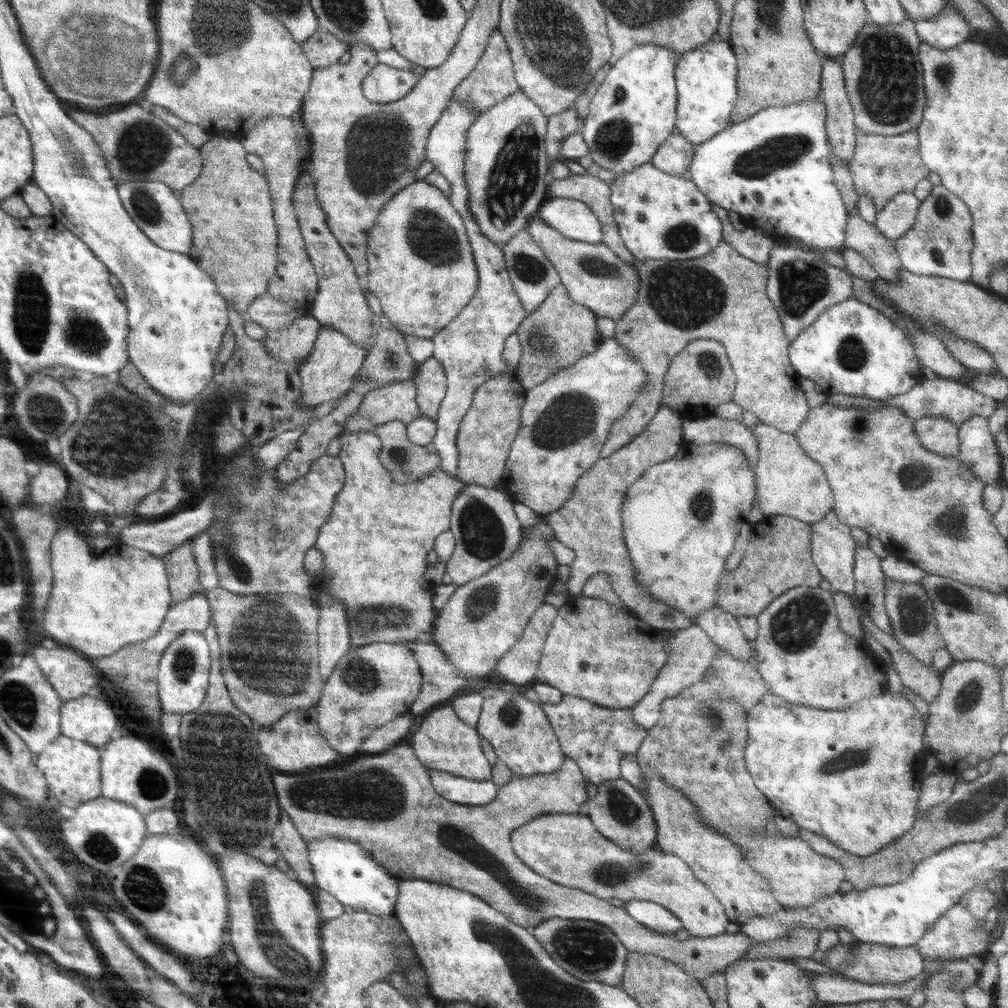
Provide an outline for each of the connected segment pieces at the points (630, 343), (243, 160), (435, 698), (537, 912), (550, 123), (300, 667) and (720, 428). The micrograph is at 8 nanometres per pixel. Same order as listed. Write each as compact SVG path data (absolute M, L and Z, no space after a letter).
M722 242L708 254L695 259L646 259L641 261L637 274L638 298L623 318L616 322L613 337L643 366L647 382L639 390L635 402L627 406L625 414L613 422L608 438L599 452L601 458L610 456L646 430L657 408L662 404L664 377L671 360L690 340L698 338L710 338L724 344L737 378L734 401L743 411L753 412L762 423L776 427L782 432L794 435L799 430L811 407L801 387L801 376L792 368L789 359L789 342L784 333L783 322L766 292L768 271L765 265L744 258L731 244Z
M212 136L199 151L203 164L201 173L192 184L179 192L179 202L188 215L193 232L192 248L188 255L214 280L228 306L232 305L241 315L246 314L264 330L282 330L295 318L308 312L288 301L274 298L267 291L270 279L277 269L278 233L273 217L270 187L264 176L266 167L258 155L247 152L240 140Z
M410 640L409 643L414 644L412 652L416 654L422 674L421 691L410 711L413 716L420 716L437 702L448 700L457 689L464 687L467 678L458 674L458 669L438 645L418 640Z
M451 706L433 709L412 736L411 747L395 746L387 752L371 754L357 760L350 758L351 754L338 754L336 760L316 768L311 766L307 769L309 774L300 774L298 778L296 772L289 773L292 776L274 774L272 780L276 786L279 807L290 817L305 842L317 841L322 837L336 837L360 843L365 851L401 881L427 880L469 892L486 901L492 908L498 909L508 920L528 930L539 922L554 917L589 920L606 925L620 939L627 951L652 954L671 960L700 983L704 977L724 971L729 964L746 956L756 945L742 932L676 940L671 934L658 933L646 928L634 920L626 909L612 905L610 900L556 884L528 868L511 847L510 833L547 813L581 812L584 802L588 800L586 780L574 760L565 756L562 766L556 772L534 776L514 775L508 784L497 787L497 797L488 804L470 806L450 802L434 790L427 769L449 772L468 780L490 781L492 768L482 753L478 736L477 728L462 722Z
M570 108L564 112L561 112L560 114L553 114L552 116L547 117L547 135L545 136L545 147L547 148L549 167L551 161L566 161L564 156L561 154L561 141L568 135L582 134L582 132L584 132L584 121L585 119L580 118L579 114L577 114L574 108Z
M220 586L206 588L205 597L212 612L221 648L221 671L230 698L254 724L271 725L287 712L303 711L314 706L322 696L324 682L320 678L318 659L319 612L314 598L296 594L235 595Z
M713 414L702 415L696 419L686 418L682 422L683 442L696 444L729 444L743 450L750 468L755 470L758 458L758 443L749 426L741 420L718 418Z

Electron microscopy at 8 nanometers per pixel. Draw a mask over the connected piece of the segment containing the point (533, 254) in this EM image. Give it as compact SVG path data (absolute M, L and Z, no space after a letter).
M528 230L518 231L504 245L500 246L505 258L505 265L509 274L509 279L514 285L516 294L519 296L524 310L528 313L536 310L550 294L550 291L561 284L561 278L554 268L554 265L546 258L542 249L530 236Z

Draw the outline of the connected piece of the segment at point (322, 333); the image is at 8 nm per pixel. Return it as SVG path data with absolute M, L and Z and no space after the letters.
M333 326L320 327L311 353L297 366L297 374L302 382L299 404L315 407L342 397L355 384L367 353L364 346L352 343L346 335L342 335L342 332L338 332Z

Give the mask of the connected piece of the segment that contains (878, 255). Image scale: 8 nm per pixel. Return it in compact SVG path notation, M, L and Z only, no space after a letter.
M849 215L845 228L844 248L861 254L884 280L895 283L903 267L895 249L895 241L886 238L876 225L868 224L860 215Z

